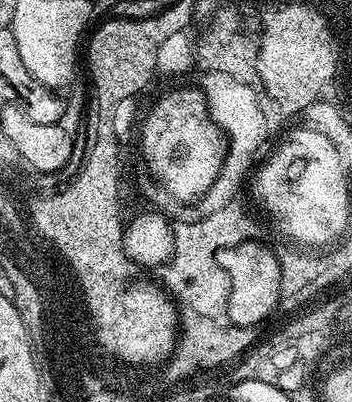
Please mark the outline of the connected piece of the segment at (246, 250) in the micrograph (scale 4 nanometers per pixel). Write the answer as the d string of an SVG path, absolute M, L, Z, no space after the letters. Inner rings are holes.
M250 239L237 243L217 254L217 261L230 273L232 280L228 299L228 317L237 328L254 327L261 324L275 309L281 298L282 273L280 261L273 249L261 244L260 240Z

